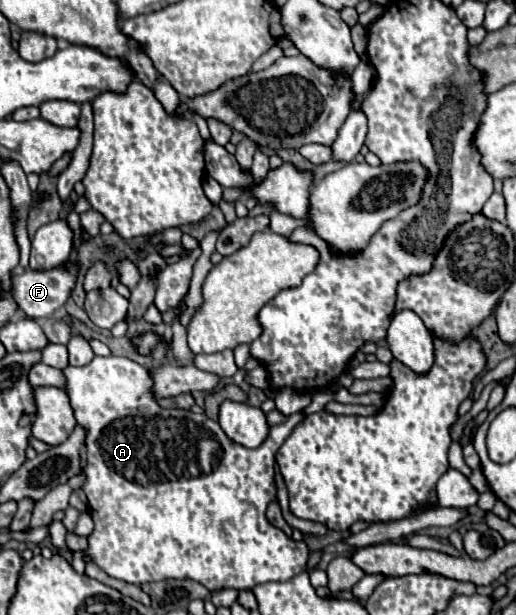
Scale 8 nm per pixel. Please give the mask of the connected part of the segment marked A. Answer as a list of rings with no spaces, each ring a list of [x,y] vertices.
[[[95,356],[85,366],[65,366],[63,376],[75,420],[87,428],[83,492],[87,494],[89,514],[95,522],[87,538],[87,550],[73,552],[71,566],[77,572],[79,560],[89,558],[103,572],[123,582],[145,584],[165,578],[191,578],[211,592],[221,588],[253,590],[257,584],[285,582],[299,572],[307,572],[307,544],[303,540],[293,542],[265,518],[265,510],[275,498],[275,452],[303,418],[301,412],[271,426],[267,440],[249,450],[241,444],[233,444],[233,440],[221,432],[219,424],[205,414],[161,408],[151,396],[147,370],[129,358]]]

